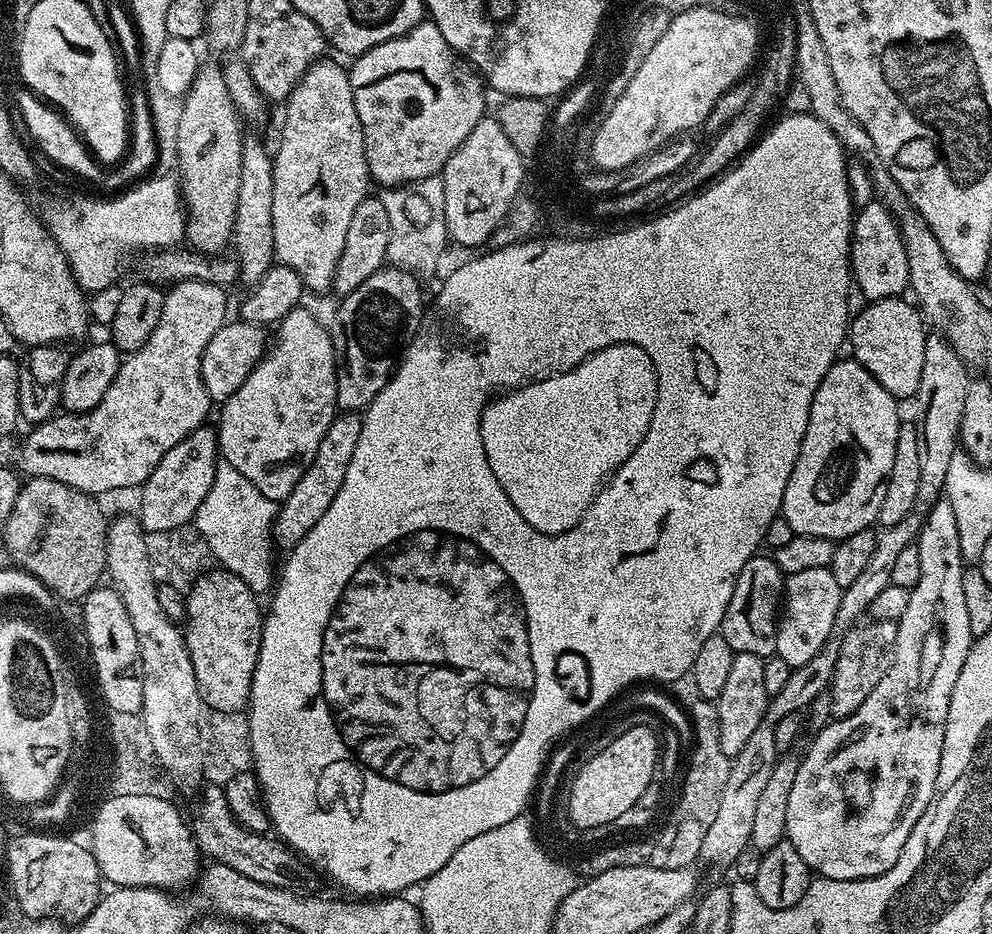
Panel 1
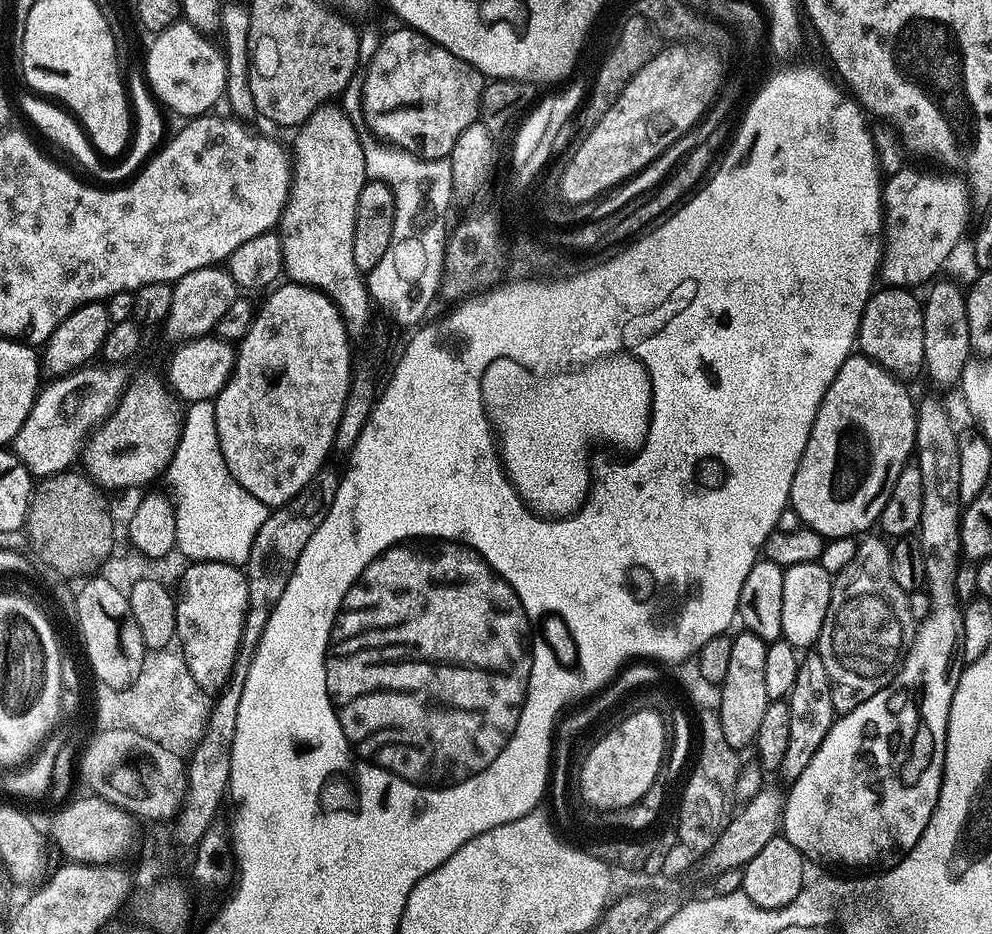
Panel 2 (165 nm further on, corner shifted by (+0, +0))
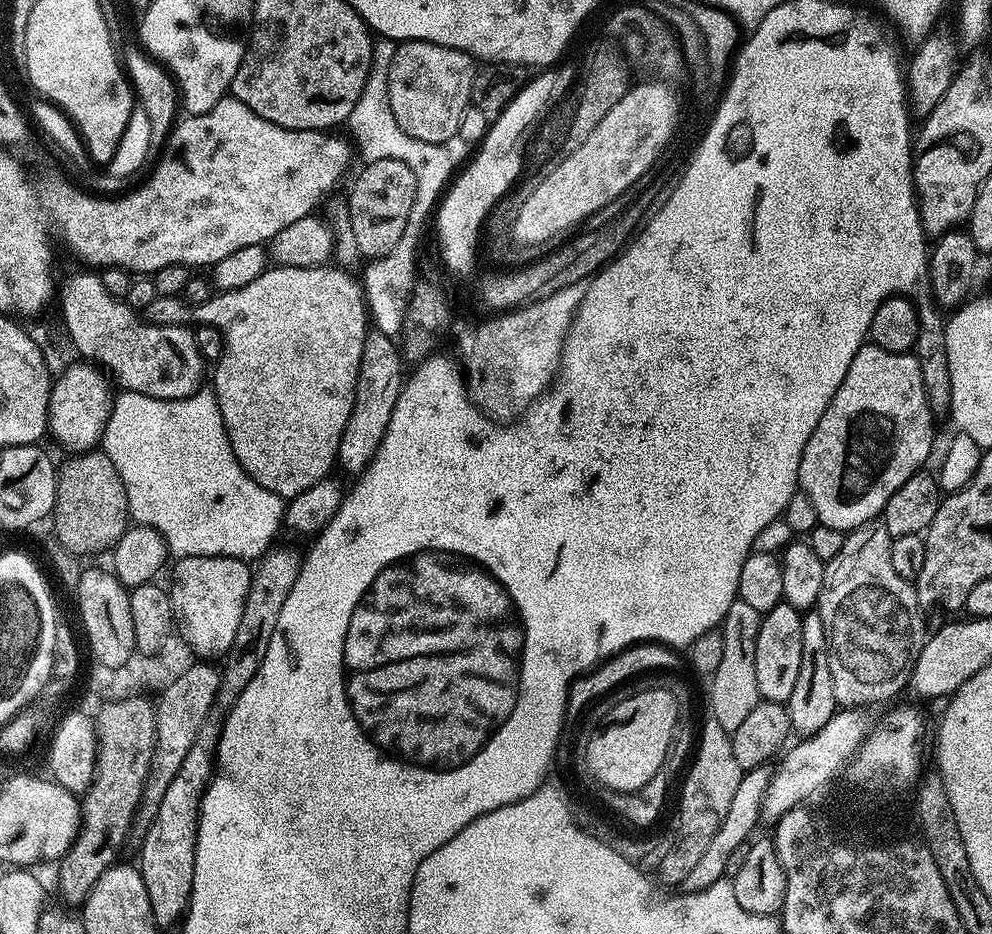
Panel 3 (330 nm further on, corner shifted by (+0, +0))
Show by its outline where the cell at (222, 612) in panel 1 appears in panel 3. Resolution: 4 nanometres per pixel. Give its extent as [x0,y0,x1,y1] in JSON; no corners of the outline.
[170,556,253,658]

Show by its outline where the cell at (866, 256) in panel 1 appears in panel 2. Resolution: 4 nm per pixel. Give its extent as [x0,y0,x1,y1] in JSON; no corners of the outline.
[882,166,974,290]

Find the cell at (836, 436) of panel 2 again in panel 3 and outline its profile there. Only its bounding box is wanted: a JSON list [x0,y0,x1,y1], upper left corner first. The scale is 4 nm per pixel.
[799,342,936,534]

